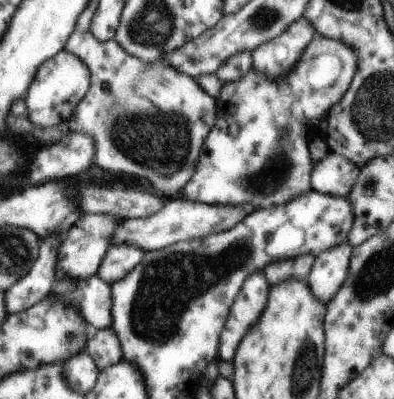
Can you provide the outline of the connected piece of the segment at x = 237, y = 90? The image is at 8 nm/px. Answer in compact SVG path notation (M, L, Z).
M320 37L310 41L302 51L297 66L294 65L282 75L281 80L272 80L252 68L241 79L224 83L216 102L220 100L226 122L218 122L216 118L197 158L193 178L186 183L184 190L176 198L216 207L241 207L248 215L258 209L285 205L295 197L312 190L311 172L314 162L309 153L310 130L342 100L350 88L356 69L357 56L347 44Z

